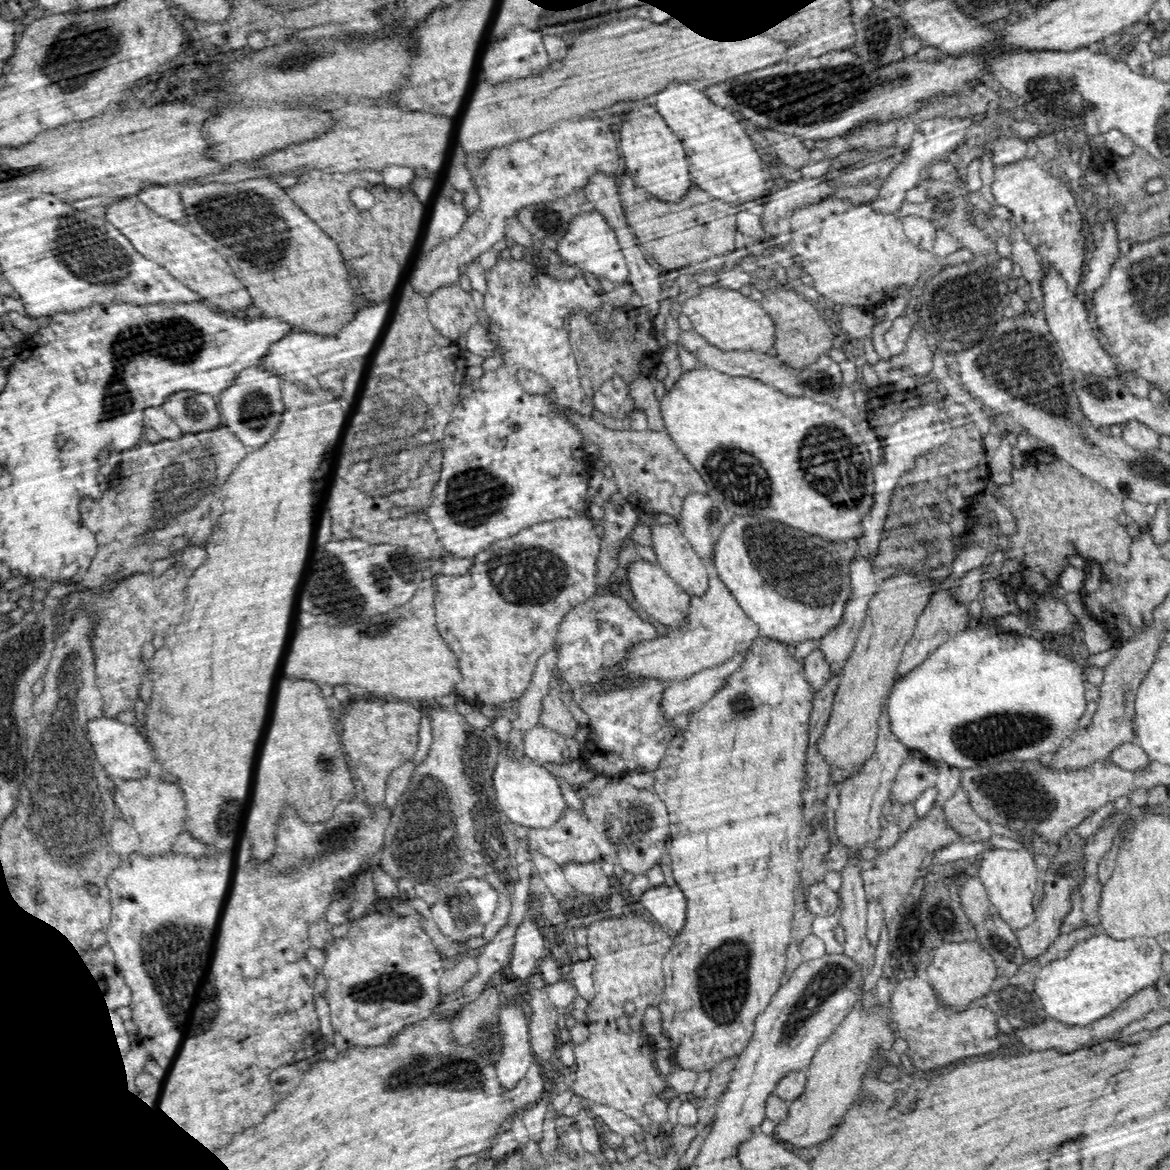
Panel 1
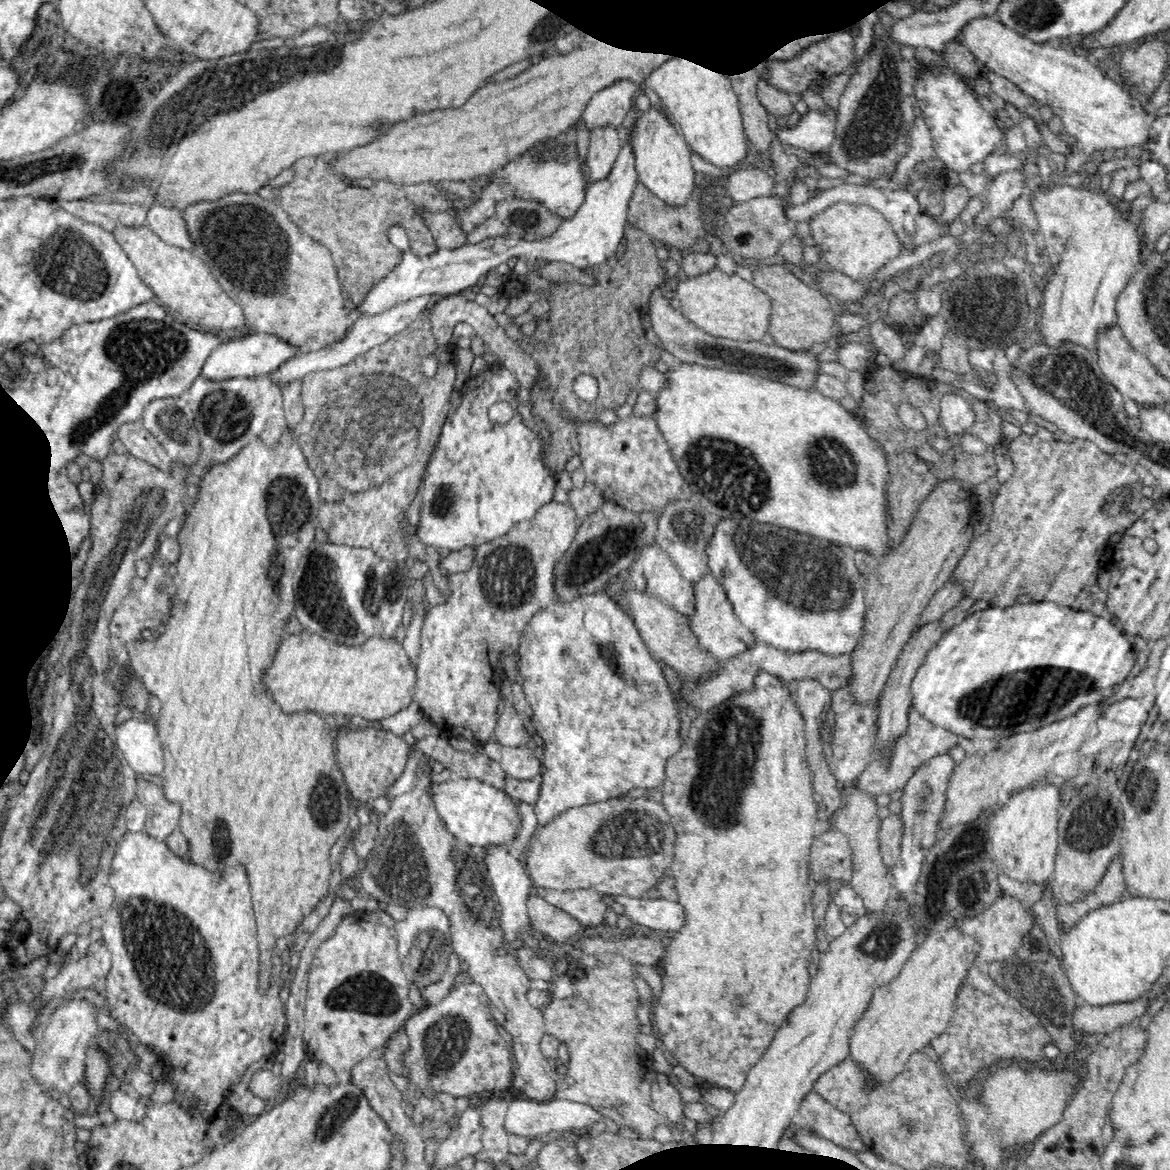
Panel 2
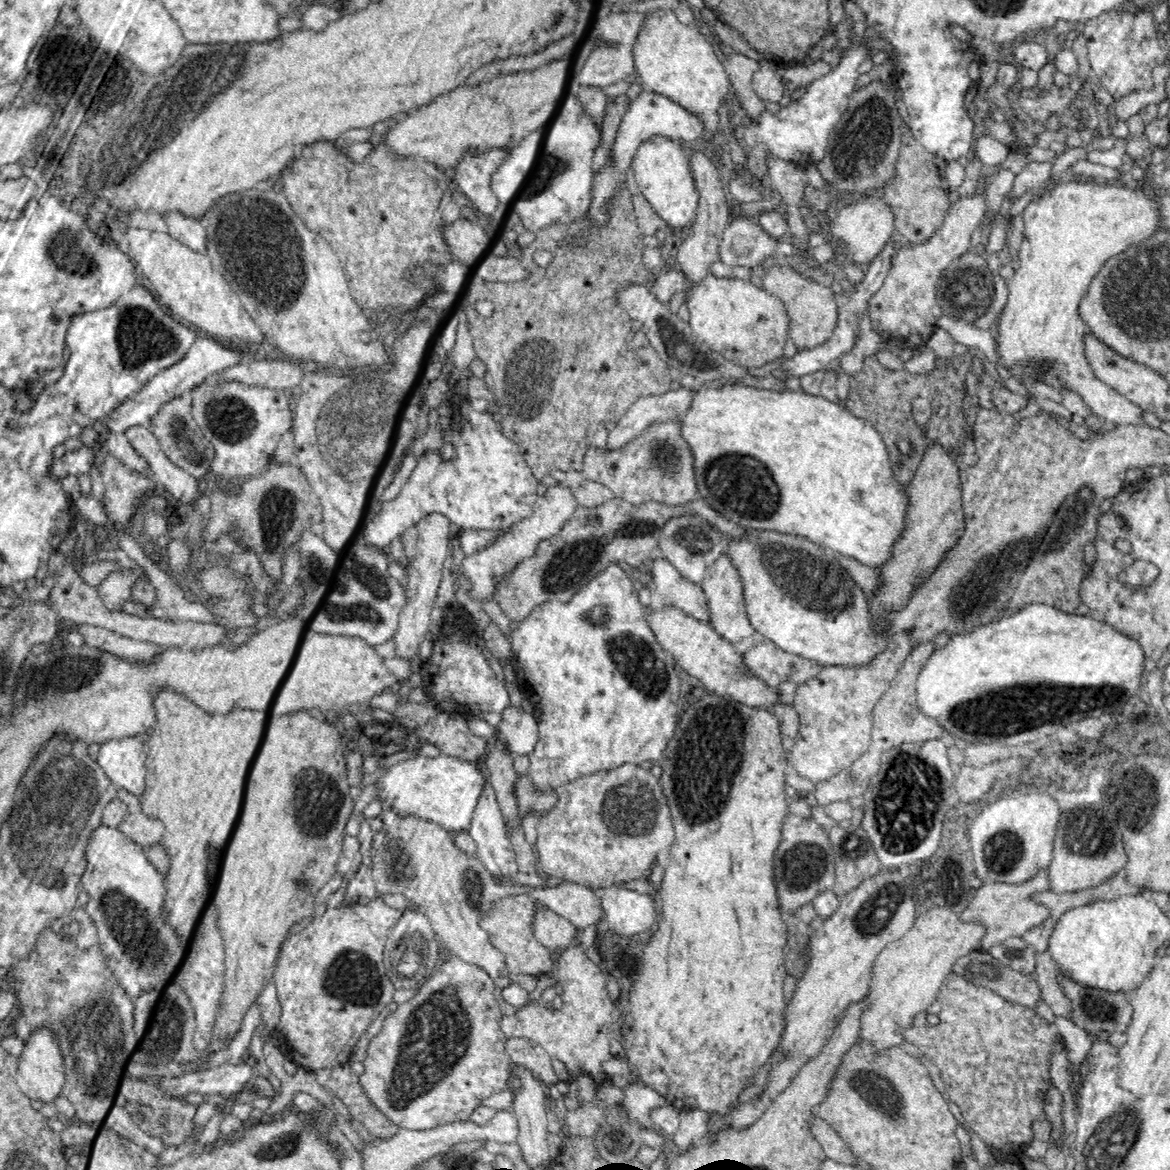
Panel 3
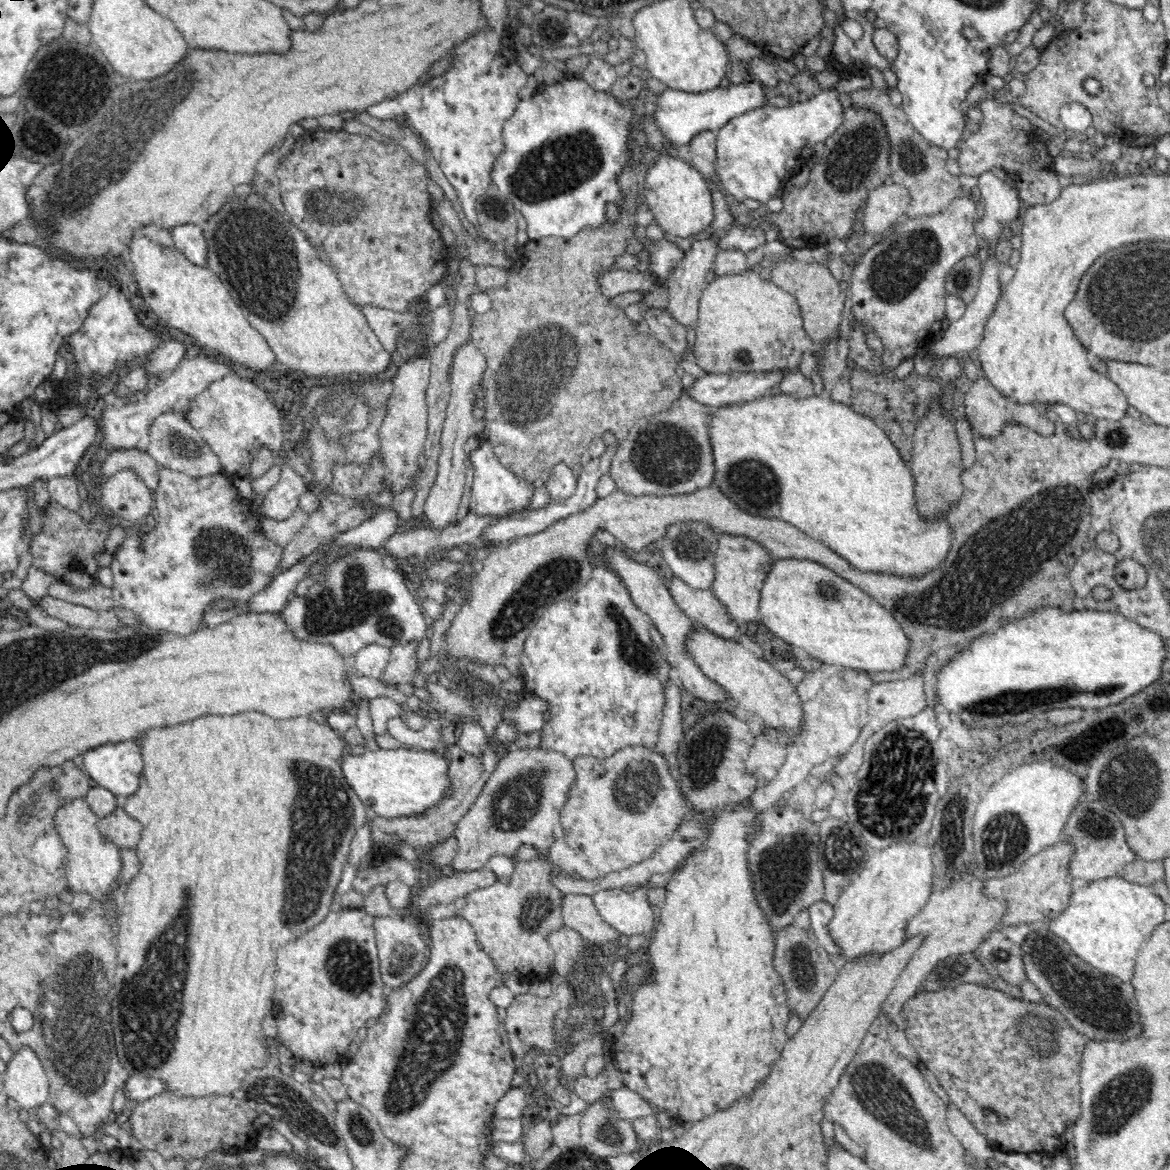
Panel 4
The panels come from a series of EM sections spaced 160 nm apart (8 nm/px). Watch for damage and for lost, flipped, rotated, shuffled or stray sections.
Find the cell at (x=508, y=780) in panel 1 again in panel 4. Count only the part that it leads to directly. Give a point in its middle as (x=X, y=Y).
(x=393, y=784)

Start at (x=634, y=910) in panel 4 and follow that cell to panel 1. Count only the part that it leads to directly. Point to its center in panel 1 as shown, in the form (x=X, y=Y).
(x=669, y=906)

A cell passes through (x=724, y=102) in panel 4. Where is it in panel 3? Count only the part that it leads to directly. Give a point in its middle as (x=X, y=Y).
(x=652, y=114)

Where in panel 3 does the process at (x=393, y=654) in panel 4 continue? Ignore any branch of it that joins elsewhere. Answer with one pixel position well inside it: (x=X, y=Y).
(x=424, y=574)

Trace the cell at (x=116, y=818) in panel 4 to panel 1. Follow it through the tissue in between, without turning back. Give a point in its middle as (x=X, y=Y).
(x=153, y=807)

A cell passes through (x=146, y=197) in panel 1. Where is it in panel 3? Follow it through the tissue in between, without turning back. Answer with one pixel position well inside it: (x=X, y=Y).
(x=191, y=232)

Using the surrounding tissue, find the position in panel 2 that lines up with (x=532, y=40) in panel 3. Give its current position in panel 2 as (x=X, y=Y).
(x=522, y=41)

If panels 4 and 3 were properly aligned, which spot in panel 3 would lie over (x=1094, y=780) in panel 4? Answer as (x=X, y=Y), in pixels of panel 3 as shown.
(x=1093, y=780)

